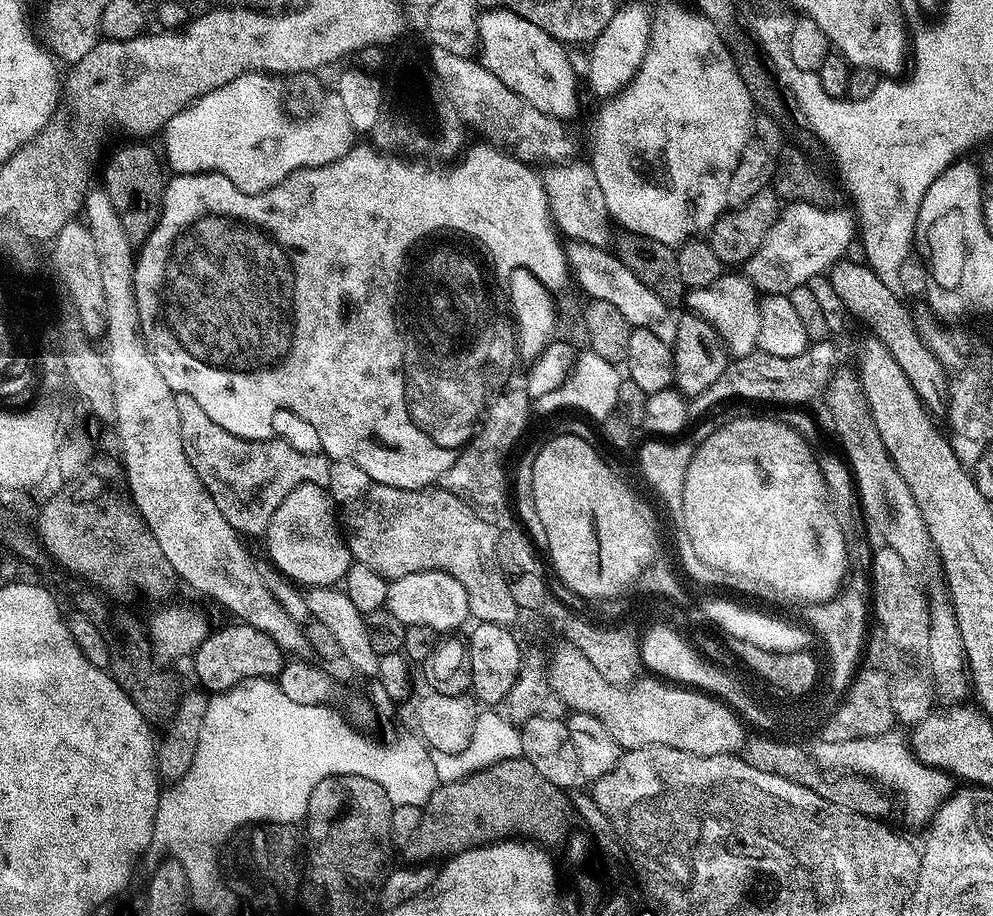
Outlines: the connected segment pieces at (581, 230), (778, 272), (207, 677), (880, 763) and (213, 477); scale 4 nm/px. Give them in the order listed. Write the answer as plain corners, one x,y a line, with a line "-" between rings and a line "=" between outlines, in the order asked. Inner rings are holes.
576,163
549,167
548,176
546,172
543,177
548,205
552,210
552,220
569,241
607,249
610,245
608,243
612,240
614,221
606,210
606,198
602,198
602,190
598,186
598,178
594,178
591,163
=
792,202
781,211
770,234
766,234
762,246
753,254
750,261
751,279
761,293
769,296
782,296
793,292
796,288
805,287
809,280
813,280
816,276
825,275
847,253
849,246
857,239
858,220
853,213
851,216
846,209
836,207
819,208
813,204
=
228,623
232,624
218,629
217,632
209,631
194,653
196,676
201,684
199,687
208,694
229,692
234,686
254,678
276,678
286,663
285,653
266,634
254,630
254,626
249,624
=
883,734
850,742
824,744
821,752
818,752
818,756
821,761
826,762
829,769
858,772
871,777
889,789
897,788
904,798
904,804
908,807
909,814
921,826
927,825
935,816
936,811
944,805
944,801
952,795
954,791
953,777
946,772
937,772
935,768
927,768
925,764
916,759
905,741
903,744
902,741
891,740
891,738
891,735
=
177,395
178,422
182,422
182,446
194,474
206,486
214,506
222,512
222,518
230,524
241,537
263,537
270,526
270,518
282,498
303,484
313,484
327,489
330,482
332,460
323,454
311,456
284,440
246,440
222,430
218,422
210,422
206,410
194,402
194,398

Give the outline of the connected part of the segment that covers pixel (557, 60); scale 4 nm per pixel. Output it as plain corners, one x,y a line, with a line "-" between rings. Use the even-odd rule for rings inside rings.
505,8
481,11
478,59
498,82
506,82
534,110
561,118
575,114
578,73
572,69
569,49
546,30
538,30
534,22
526,22
526,18

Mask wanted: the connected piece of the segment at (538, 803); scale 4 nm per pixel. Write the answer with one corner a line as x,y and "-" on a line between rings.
523,756
516,757
514,759
504,759
502,762
494,763
488,765
487,768
481,768
475,772
471,772
469,775
464,776
460,780
450,780
443,781
439,783
439,786
433,790
430,798
427,799
427,802
421,808
422,819
418,822
417,829
414,830
413,837
407,843
407,846
402,850
403,856
405,855
413,863
427,863
431,860
436,860
438,856
443,857
455,855
457,852
463,852
468,848
480,847
483,844
493,843
497,840
507,839
508,837
517,835
518,831
521,831
521,835
536,839
539,843
542,843
546,846
553,846
552,844
561,840
561,842
567,837
568,831
568,818
570,816
570,800
567,797
569,796
563,789
556,788
550,782
546,781
546,778
541,776
541,774
534,768
530,762
525,759

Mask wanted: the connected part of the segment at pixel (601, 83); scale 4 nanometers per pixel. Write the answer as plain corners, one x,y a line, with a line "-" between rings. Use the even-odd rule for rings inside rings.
630,2
617,7
614,18
592,42
588,50
586,79
589,80
596,95
606,96
602,98
612,98
632,84
637,72
644,64
644,59
648,56
653,27
654,18
650,16
644,5

